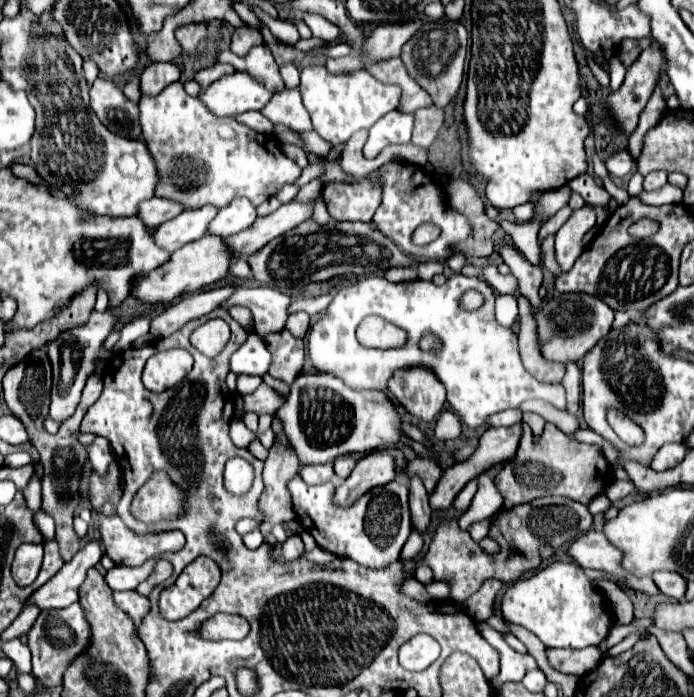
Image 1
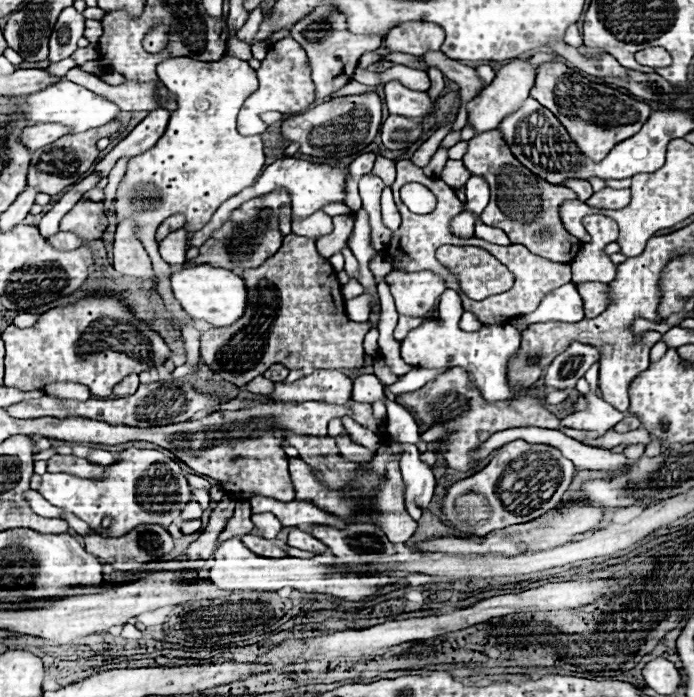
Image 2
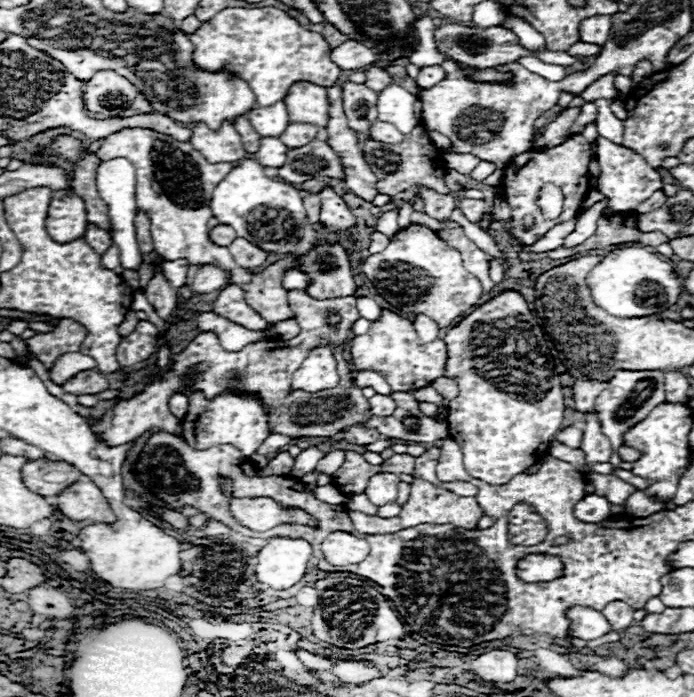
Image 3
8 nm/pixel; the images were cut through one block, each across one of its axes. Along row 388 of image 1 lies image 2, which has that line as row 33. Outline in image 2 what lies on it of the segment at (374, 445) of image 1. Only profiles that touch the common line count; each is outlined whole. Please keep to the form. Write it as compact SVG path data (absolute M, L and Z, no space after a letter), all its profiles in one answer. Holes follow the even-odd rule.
M330 2L316 6L310 14L306 14L300 22L296 22L290 30L292 38L306 50L308 66L312 70L312 80L316 84L316 104L324 102L326 96L344 88L358 66L358 58L364 52L378 50L382 46L382 36L378 34L352 34L346 26L346 16L338 12Z

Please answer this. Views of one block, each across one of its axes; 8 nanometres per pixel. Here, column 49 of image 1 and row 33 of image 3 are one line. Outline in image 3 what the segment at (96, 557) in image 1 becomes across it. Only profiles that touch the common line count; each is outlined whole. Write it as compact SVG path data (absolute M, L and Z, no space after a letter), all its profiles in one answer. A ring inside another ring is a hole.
M596 16L596 18L586 18L580 24L580 36L584 42L592 42L592 44L600 44L604 46L606 36L610 32L612 26L612 16Z

